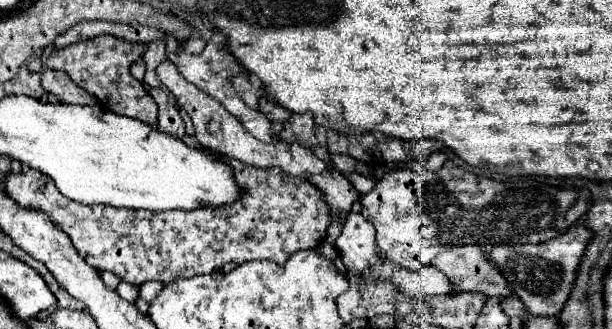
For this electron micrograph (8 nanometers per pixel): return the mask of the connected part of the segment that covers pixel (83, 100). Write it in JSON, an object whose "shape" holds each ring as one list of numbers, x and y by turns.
{"shape":[[46,70,42,74,42,86,44,86,46,92,52,92,60,102,68,102,68,104,90,104,90,106,98,102,92,94,88,94,86,90,82,90,80,86,76,86,66,72]]}

